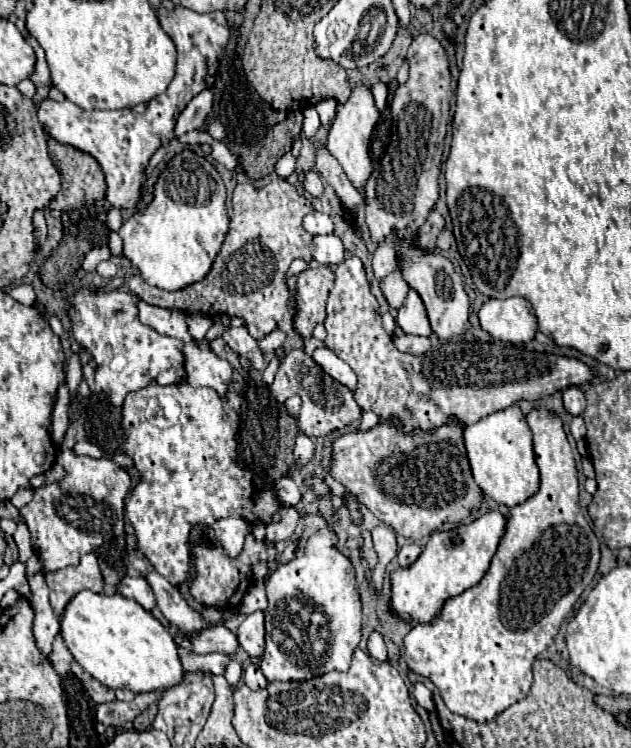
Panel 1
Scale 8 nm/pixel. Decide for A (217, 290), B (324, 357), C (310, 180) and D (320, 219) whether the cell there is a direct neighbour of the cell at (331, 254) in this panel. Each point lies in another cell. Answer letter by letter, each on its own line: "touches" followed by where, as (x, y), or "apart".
A: touches (310, 251)
B: apart
C: apart
D: touches (322, 234)

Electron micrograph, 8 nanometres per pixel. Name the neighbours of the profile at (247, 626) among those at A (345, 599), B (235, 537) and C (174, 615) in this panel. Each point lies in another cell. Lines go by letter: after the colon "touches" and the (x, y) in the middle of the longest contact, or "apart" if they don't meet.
A: touches (264, 635)
B: apart
C: apart

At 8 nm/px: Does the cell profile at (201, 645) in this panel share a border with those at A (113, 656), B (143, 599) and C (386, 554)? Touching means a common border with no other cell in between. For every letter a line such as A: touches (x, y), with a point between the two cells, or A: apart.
A: touches (175, 642)
B: apart
C: apart

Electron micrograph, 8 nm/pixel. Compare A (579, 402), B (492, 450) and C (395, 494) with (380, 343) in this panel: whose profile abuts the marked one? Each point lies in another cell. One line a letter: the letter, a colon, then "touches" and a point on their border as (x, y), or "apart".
A: touches (571, 386)
B: touches (489, 414)
C: touches (420, 430)

